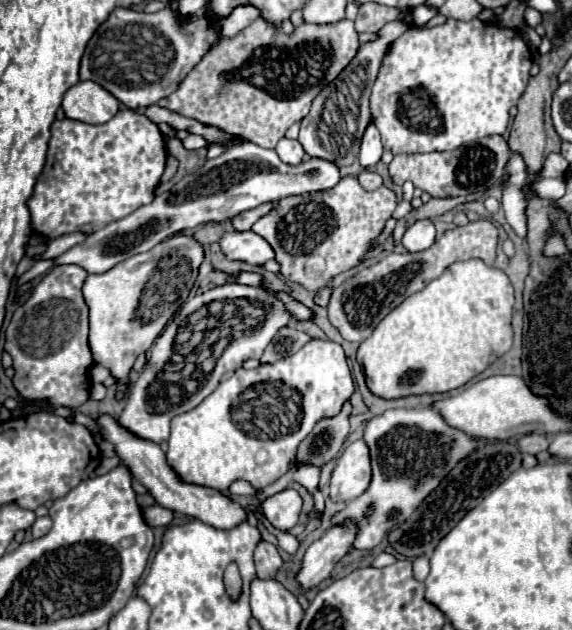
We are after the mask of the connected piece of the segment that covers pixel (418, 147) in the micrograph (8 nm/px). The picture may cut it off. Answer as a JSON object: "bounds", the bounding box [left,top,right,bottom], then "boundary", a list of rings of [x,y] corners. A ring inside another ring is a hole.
{"bounds":[371,17,531,155],"boundary":[[[473,17],[471,21],[457,21],[457,19],[447,19],[443,25],[437,25],[437,27],[431,27],[431,29],[417,29],[417,27],[411,27],[407,33],[403,33],[391,47],[389,51],[385,53],[385,59],[381,63],[381,71],[379,71],[379,77],[375,81],[375,87],[373,87],[373,95],[371,95],[371,117],[373,117],[373,123],[379,127],[381,131],[381,139],[383,139],[383,147],[393,151],[395,155],[399,153],[425,153],[425,151],[451,151],[451,149],[457,149],[461,147],[463,143],[467,141],[473,141],[473,139],[481,139],[481,137],[487,137],[487,135],[503,135],[505,129],[507,129],[507,123],[509,123],[509,109],[513,105],[517,105],[519,97],[523,95],[525,87],[527,87],[527,81],[531,77],[529,73],[531,69],[531,53],[529,53],[529,47],[527,43],[521,39],[519,31],[515,29],[503,29],[495,23],[483,23],[481,19]],[[425,93],[429,95],[429,107],[425,109]]]}

